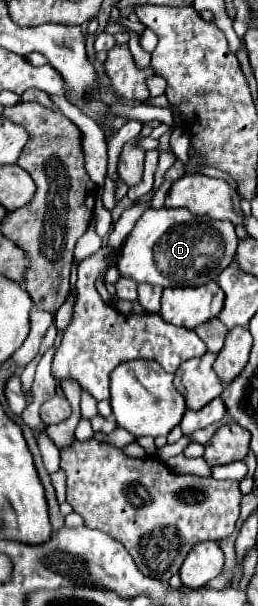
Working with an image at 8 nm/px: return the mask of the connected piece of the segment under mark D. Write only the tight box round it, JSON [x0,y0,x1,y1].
[116,208,238,286]

